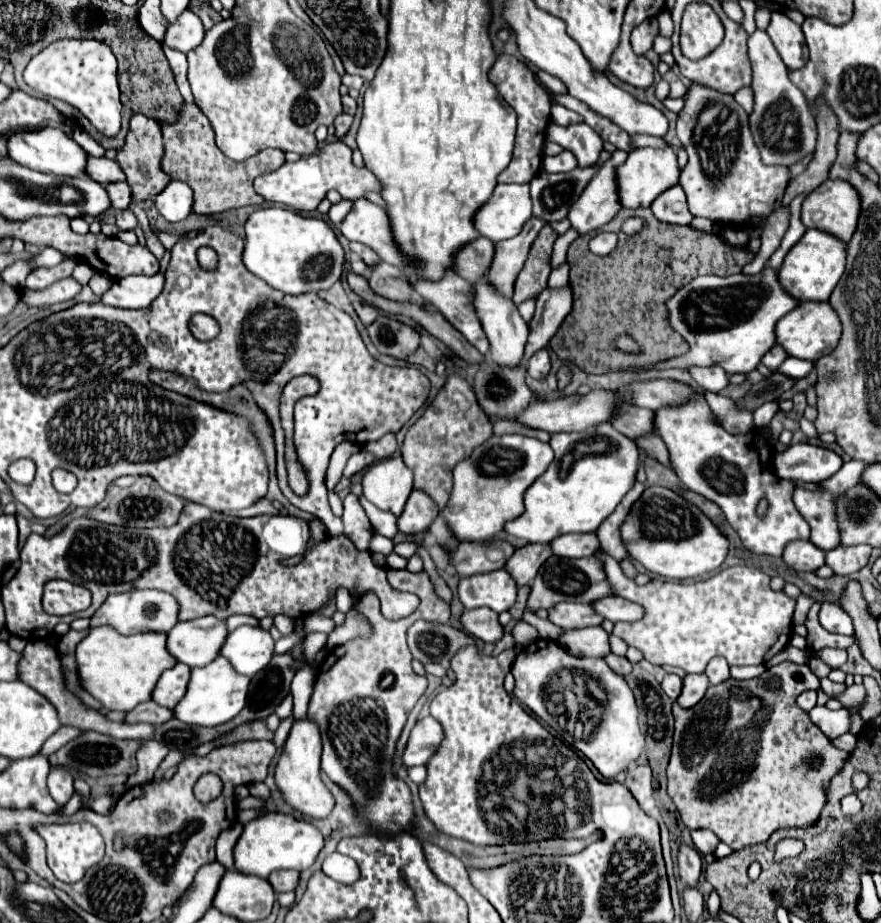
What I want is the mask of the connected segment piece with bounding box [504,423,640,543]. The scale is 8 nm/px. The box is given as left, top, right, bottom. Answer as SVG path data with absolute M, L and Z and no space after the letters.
M608 423L582 433L556 433L550 439L556 459L526 491L526 511L504 525L504 531L526 543L550 543L564 533L590 533L616 509L632 489L638 471L638 447Z

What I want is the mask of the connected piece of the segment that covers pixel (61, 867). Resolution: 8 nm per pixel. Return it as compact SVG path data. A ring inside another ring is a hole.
M64 823L64 825L34 825L34 831L46 841L47 863L52 873L66 883L76 883L84 877L90 865L96 865L104 857L104 839L100 831L90 823Z

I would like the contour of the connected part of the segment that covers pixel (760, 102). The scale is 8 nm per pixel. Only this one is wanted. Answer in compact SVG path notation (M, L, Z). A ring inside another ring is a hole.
M756 29L748 37L748 55L752 63L752 91L754 91L754 109L748 115L750 131L756 141L756 147L766 165L790 165L798 163L806 155L814 153L816 147L816 123L810 115L806 97L794 83L788 79L786 65L770 43L766 31Z

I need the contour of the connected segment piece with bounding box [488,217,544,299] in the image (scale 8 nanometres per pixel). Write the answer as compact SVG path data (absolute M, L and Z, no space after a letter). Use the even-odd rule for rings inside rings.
M532 217L516 237L496 243L496 255L488 271L488 283L494 285L502 297L508 297L508 299L512 297L514 279L522 271L530 245L534 243L542 227L544 227L544 221Z

